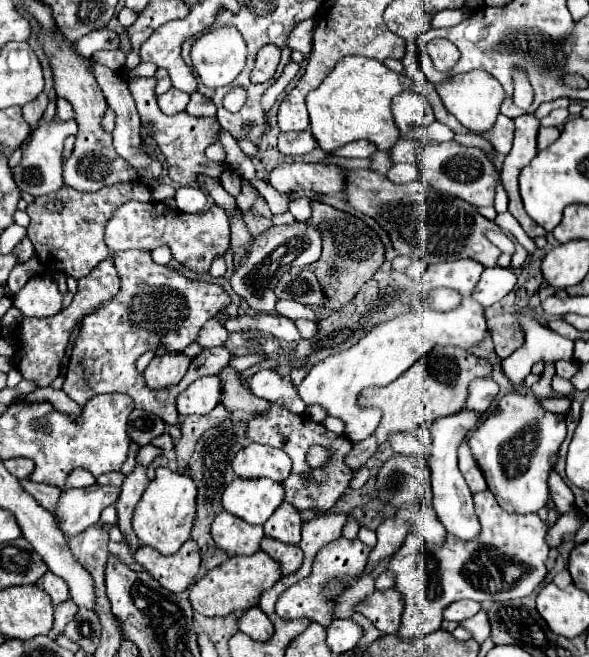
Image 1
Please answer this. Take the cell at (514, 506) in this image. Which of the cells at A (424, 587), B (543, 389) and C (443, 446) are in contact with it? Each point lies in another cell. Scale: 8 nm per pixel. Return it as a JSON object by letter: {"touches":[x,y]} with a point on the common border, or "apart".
{"A":{"touches":[505,509]},"B":{"touches":[534,395]},"C":{"touches":[473,429]}}

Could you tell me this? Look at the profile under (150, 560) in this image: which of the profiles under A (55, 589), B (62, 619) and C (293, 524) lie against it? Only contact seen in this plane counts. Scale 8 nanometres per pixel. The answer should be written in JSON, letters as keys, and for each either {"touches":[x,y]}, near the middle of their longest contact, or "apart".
{"A":"apart","B":"apart","C":"apart"}

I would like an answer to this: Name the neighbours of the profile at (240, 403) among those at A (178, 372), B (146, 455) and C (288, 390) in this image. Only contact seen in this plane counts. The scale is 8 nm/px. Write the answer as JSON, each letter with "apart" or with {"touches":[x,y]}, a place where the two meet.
{"A":"apart","B":"apart","C":{"touches":[255,395]}}

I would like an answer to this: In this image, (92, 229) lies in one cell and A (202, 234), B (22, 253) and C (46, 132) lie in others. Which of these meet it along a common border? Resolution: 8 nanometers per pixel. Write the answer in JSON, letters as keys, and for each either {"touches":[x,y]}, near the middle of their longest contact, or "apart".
{"A":{"touches":[111,215]},"B":{"touches":[32,244]},"C":{"touches":[51,193]}}

